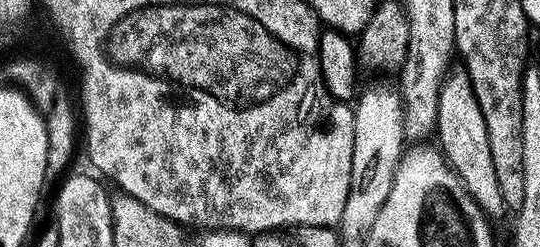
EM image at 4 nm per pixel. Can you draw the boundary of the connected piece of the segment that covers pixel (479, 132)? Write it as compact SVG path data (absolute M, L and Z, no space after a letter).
M458 66L446 73L440 86L440 98L436 106L436 144L450 169L462 179L462 185L487 217L495 218L507 211L504 198L500 194L500 182L496 178L496 166L492 162L492 146L488 142L488 126L484 114L480 114L480 102L472 90L465 67Z

